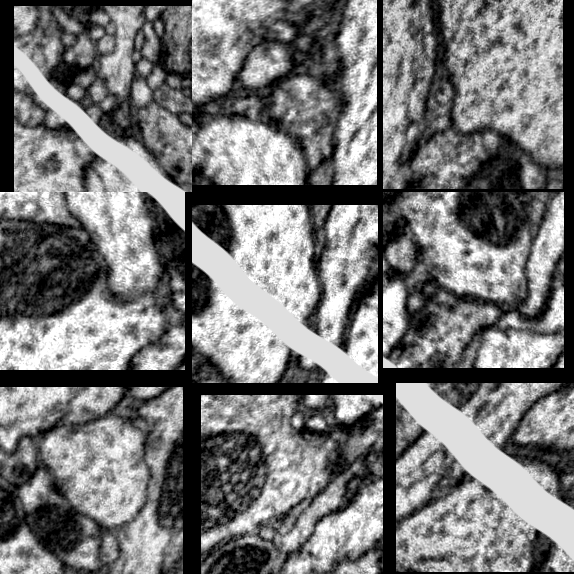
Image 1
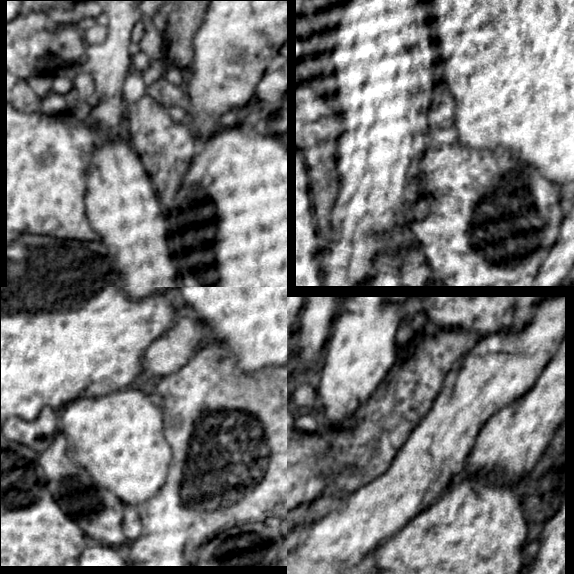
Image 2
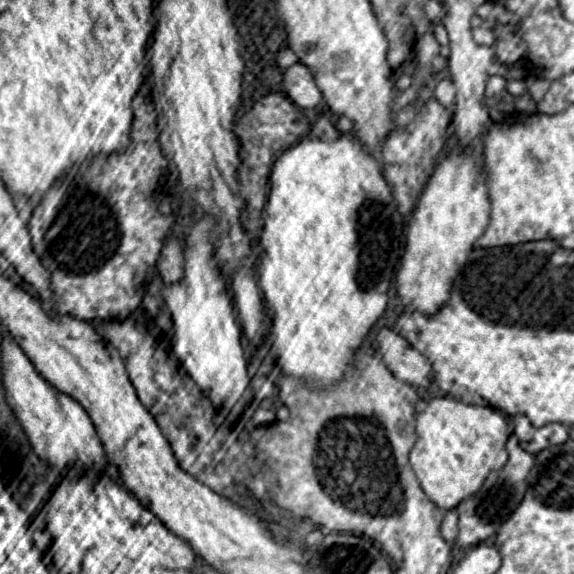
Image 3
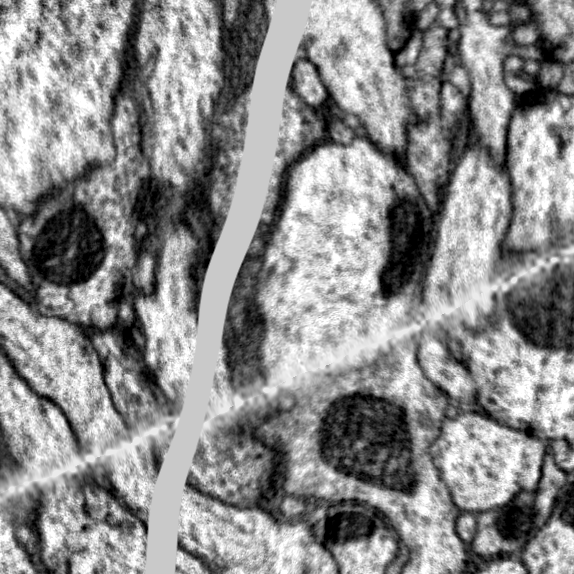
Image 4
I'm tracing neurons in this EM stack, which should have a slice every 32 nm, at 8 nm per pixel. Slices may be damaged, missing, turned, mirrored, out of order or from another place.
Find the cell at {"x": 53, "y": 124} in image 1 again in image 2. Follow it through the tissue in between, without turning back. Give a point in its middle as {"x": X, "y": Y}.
{"x": 52, "y": 103}

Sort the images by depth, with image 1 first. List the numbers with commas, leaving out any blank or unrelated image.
1, 2, 3, 4

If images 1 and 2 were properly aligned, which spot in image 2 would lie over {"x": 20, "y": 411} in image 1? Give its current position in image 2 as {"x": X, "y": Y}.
{"x": 42, "y": 381}

